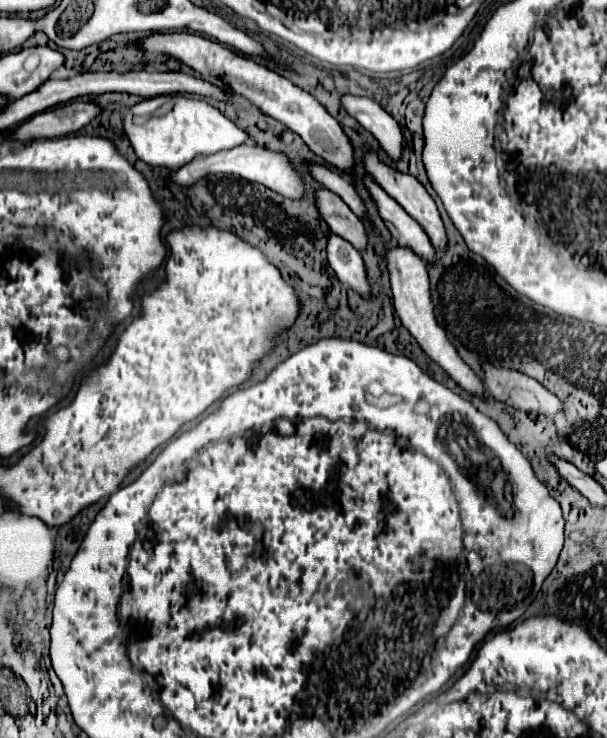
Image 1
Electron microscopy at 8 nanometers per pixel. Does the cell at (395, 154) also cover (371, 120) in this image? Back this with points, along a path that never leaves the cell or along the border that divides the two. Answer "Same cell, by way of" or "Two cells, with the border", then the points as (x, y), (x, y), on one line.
Same cell, by way of (383, 120)

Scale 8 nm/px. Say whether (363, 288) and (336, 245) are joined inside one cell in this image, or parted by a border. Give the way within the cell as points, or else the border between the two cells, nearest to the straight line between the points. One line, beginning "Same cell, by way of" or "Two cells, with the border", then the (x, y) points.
Same cell, by way of (334, 258)

